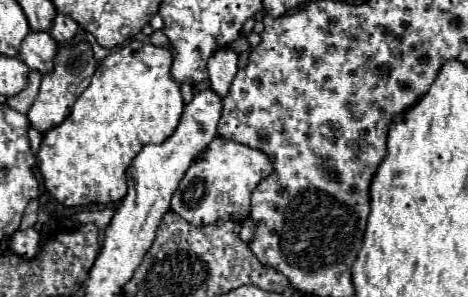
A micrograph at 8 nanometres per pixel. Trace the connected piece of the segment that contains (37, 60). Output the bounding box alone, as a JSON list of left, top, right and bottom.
[19,31,57,73]

